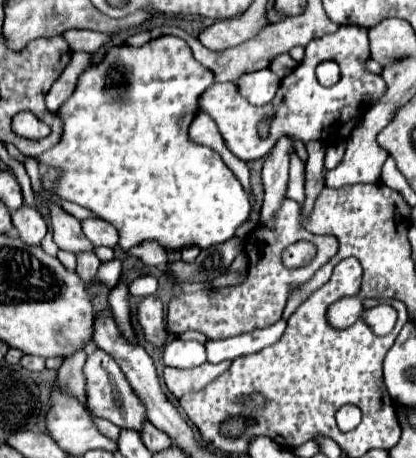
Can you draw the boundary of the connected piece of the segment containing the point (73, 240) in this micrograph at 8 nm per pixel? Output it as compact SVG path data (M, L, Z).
M45 200L45 206L49 208L51 214L51 224L53 224L53 242L61 250L69 250L73 254L83 252L83 250L93 250L93 244L87 240L87 236L81 230L81 222L67 214L59 204L53 200Z

